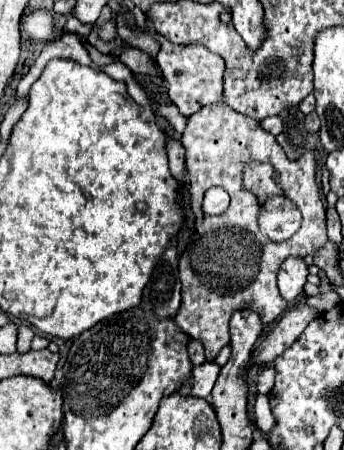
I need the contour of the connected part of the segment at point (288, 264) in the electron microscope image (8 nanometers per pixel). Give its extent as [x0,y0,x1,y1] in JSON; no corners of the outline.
[277,257,307,303]

